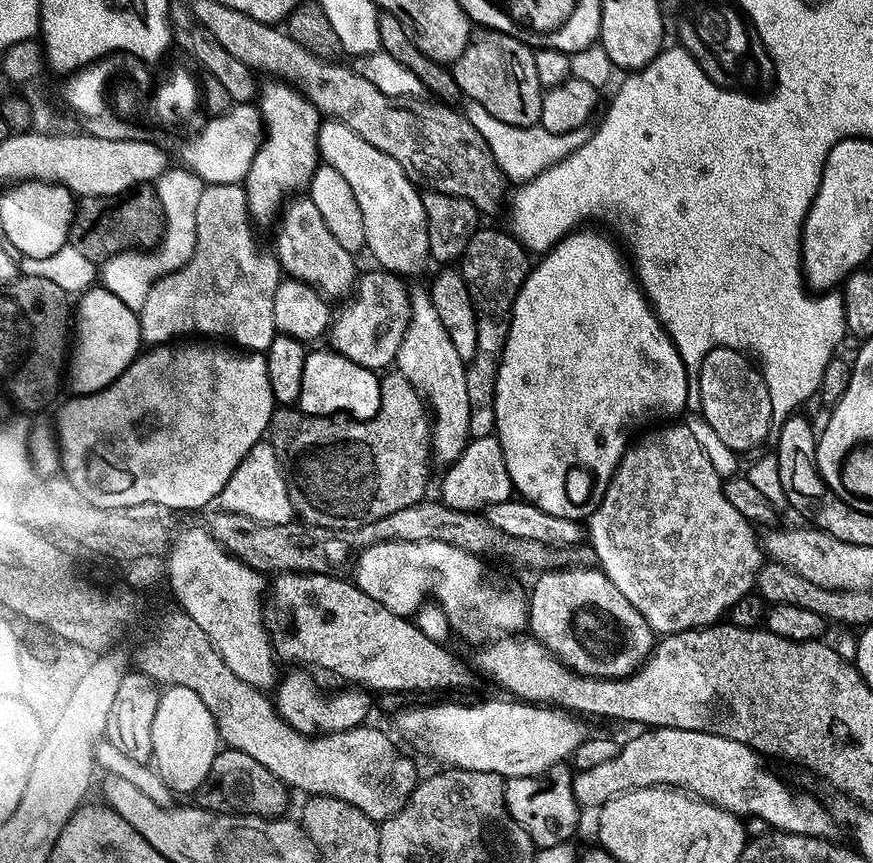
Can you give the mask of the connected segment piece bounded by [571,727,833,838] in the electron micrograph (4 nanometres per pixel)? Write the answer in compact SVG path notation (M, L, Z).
M649 727L647 730L640 730L637 736L632 736L627 741L626 739L621 743L618 754L614 754L614 758L610 758L610 762L601 762L599 766L593 766L590 770L579 770L571 777L573 794L579 807L586 810L586 808L593 808L599 810L603 808L604 803L612 800L615 796L620 796L624 792L632 792L635 788L658 788L667 786L672 790L683 790L685 793L691 794L693 797L705 800L708 804L718 806L727 812L733 812L735 816L741 818L749 818L748 816L757 816L760 820L765 820L768 823L769 829L777 832L789 832L790 834L802 834L803 836L818 836L821 838L831 837L833 834L832 828L828 824L824 824L824 810L819 802L812 796L807 796L804 792L791 792L778 777L772 772L767 772L766 769L760 768L761 757L750 746L746 746L742 742L734 742L730 738L722 738L718 734L710 734L709 732L695 732L694 730L682 730L681 728L654 728Z

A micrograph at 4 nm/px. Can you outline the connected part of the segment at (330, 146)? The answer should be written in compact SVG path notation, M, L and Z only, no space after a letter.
M331 118L321 123L318 146L321 161L334 166L334 170L346 178L350 190L354 190L354 198L362 210L366 248L380 263L377 265L385 272L405 274L416 272L424 263L429 263L428 219L424 198L421 189L416 189L419 187L404 168L398 166L390 154L382 154L378 146L370 146L366 138L358 138L350 126Z

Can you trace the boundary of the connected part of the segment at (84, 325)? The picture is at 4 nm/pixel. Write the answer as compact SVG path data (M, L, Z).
M93 286L79 297L80 305L74 308L74 351L70 356L70 363L66 368L66 384L73 388L73 393L87 394L89 392L101 392L103 388L110 387L111 384L119 378L123 372L129 368L136 360L137 356L142 352L142 341L140 338L140 318L137 309L126 306L126 302L122 302L122 298L118 298L116 294L110 294L110 290L106 290L102 286Z

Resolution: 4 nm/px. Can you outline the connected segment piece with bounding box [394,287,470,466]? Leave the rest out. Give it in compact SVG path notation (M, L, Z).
M427 287L415 288L410 292L412 309L408 319L408 329L404 331L402 342L394 353L394 368L407 378L423 395L429 409L434 413L432 421L432 454L444 466L453 464L462 454L470 439L470 398L466 394L466 362L458 358L458 350L454 350L454 342L446 334L442 320L438 318L438 310L434 310L431 291Z

